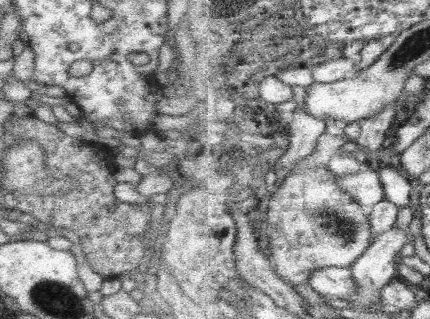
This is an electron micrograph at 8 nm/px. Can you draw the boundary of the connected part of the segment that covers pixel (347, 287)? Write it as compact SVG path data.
M331 267L316 270L308 283L328 299L350 299L357 296L357 285L351 268Z

